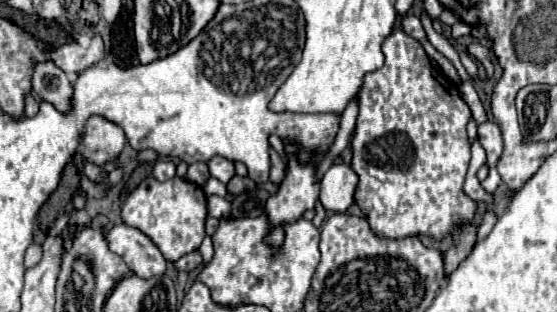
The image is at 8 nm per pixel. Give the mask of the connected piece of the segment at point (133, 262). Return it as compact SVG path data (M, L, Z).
M115 225L107 231L105 237L109 241L109 249L123 257L123 261L135 275L149 279L165 273L165 257L161 255L157 245L139 229L129 225Z

